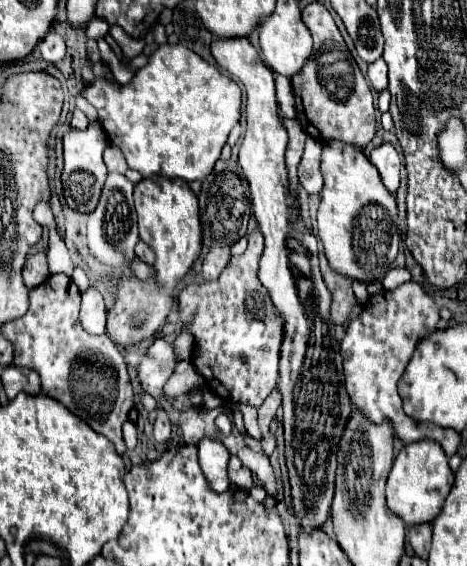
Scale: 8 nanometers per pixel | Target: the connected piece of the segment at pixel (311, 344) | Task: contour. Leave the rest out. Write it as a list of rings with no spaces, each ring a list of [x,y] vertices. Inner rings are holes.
[[[215,39],[211,43],[211,53],[219,67],[239,77],[247,89],[247,133],[239,149],[239,165],[249,181],[253,215],[259,223],[259,229],[265,237],[265,249],[259,261],[257,277],[261,285],[269,291],[269,297],[281,317],[285,319],[285,339],[281,343],[281,365],[277,387],[283,397],[283,431],[285,431],[285,461],[291,483],[291,505],[295,509],[297,523],[303,531],[321,529],[329,519],[329,509],[335,493],[335,469],[337,469],[337,447],[343,435],[347,421],[351,419],[351,401],[345,391],[345,375],[341,365],[341,353],[335,351],[339,345],[335,337],[335,325],[331,323],[331,301],[333,295],[323,283],[317,259],[317,239],[305,227],[305,221],[299,213],[299,203],[293,201],[289,189],[289,177],[285,167],[285,149],[287,149],[287,131],[277,113],[275,83],[273,71],[265,67],[259,59],[257,49],[247,39]]]

